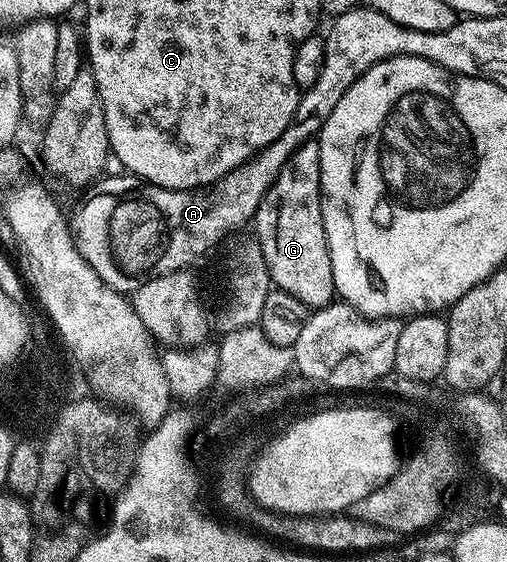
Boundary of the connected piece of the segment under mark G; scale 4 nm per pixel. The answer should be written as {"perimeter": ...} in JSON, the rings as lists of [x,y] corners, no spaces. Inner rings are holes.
{"perimeter":[[[317,141],[302,142],[290,153],[290,158],[276,176],[268,192],[264,192],[264,200],[260,200],[258,211],[254,213],[252,227],[253,237],[262,249],[266,266],[270,270],[270,281],[277,289],[291,294],[308,308],[329,306],[335,301],[334,277],[332,276],[332,260],[328,252],[328,240],[324,232],[322,219],[322,185],[320,184],[320,152]]]}

